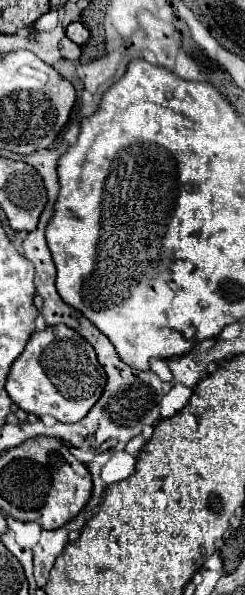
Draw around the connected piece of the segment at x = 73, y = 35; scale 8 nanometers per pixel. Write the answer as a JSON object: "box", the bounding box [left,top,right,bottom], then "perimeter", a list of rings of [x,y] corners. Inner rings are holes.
{"box":[66,22,90,46],"perimeter":[[[70,22],[66,26],[66,36],[72,42],[76,42],[78,46],[84,46],[88,42],[88,38],[90,38],[90,32],[88,32],[88,28],[82,22]]]}

